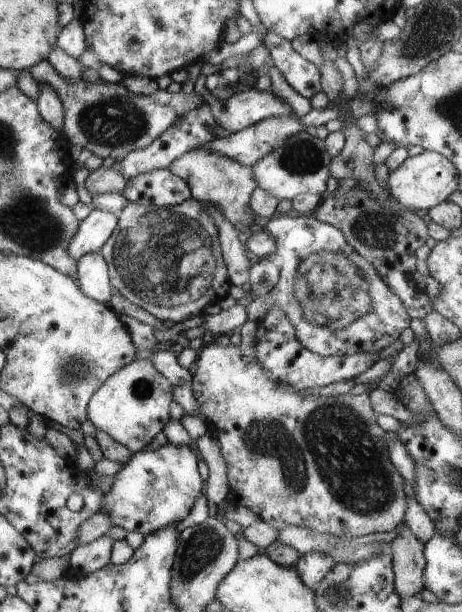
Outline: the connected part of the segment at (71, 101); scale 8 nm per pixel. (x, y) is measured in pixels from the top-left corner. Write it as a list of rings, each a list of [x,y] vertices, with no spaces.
[[[47,59],[33,66],[29,72],[39,86],[41,83],[49,84],[59,94],[64,111],[60,132],[71,147],[78,146],[100,158],[109,157],[120,162],[127,154],[150,146],[188,113],[201,109],[208,97],[197,92],[189,94],[184,89],[179,93],[158,89],[150,96],[137,96],[122,83],[109,83],[100,78],[91,84],[83,79],[63,77]]]

